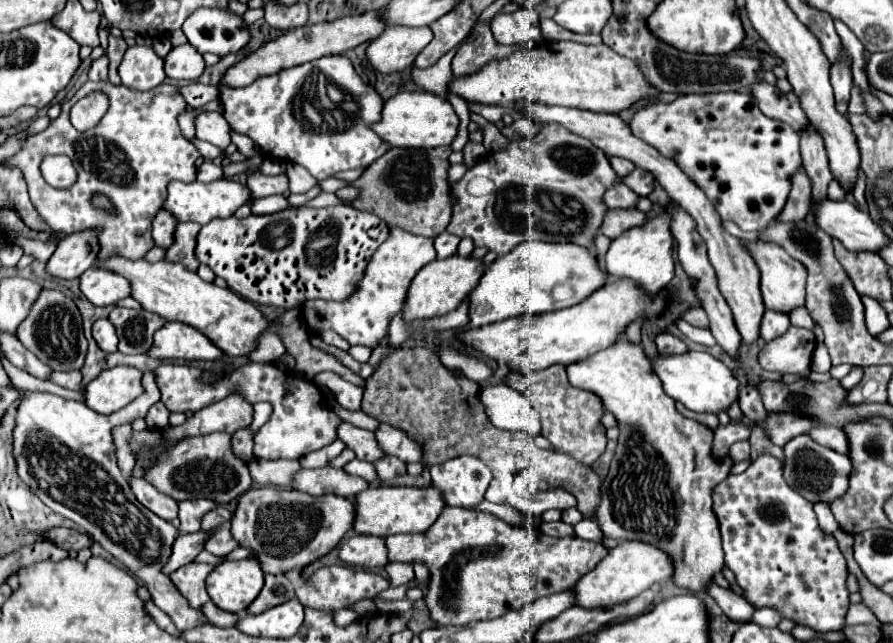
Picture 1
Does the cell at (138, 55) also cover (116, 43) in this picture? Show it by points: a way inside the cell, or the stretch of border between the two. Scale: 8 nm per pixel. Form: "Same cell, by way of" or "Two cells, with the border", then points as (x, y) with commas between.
Two cells, with the border (122, 84), (120, 74), (118, 73), (118, 67), (120, 67), (120, 63), (122, 62), (124, 53), (127, 51), (127, 48)

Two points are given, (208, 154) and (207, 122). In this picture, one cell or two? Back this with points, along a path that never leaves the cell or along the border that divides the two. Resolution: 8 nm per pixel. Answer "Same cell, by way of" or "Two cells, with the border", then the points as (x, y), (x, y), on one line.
Two cells, with the border (195, 138), (200, 139), (200, 141), (207, 141), (208, 143), (212, 143), (212, 145), (216, 145), (216, 147), (220, 147), (220, 149), (224, 150)

